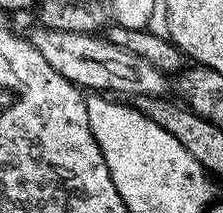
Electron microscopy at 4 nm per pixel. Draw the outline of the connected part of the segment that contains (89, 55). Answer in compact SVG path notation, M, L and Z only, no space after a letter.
M35 25L27 33L30 44L41 52L45 61L63 78L80 88L101 89L115 93L127 93L129 97L149 94L150 97L166 96L171 83L159 68L143 59L141 55L113 44L106 37L96 34L61 31L47 26Z

